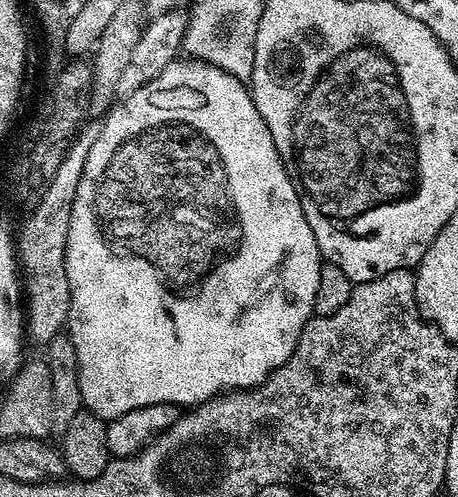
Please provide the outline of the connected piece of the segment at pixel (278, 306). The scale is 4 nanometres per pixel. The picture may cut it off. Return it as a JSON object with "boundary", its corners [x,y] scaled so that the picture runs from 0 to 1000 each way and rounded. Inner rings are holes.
{"boundary":[[[384,119],[362,131],[325,167],[317,167],[299,183],[275,189],[266,201],[236,217],[216,252],[212,282],[203,286],[203,296],[194,296],[194,320],[186,320],[186,344],[177,344],[177,368],[168,368],[168,392],[159,400],[151,481],[142,505],[142,545],[146,547],[151,586],[155,588],[151,676],[168,706],[177,803],[181,805],[183,823],[192,823],[197,831],[210,831],[214,839],[227,843],[273,835],[273,827],[299,827],[299,819],[325,819],[334,811],[424,819],[448,811],[459,799],[478,797],[489,787],[550,783],[557,775],[572,771],[596,746],[605,746],[605,738],[614,738],[614,730],[622,730],[631,722],[631,714],[640,714],[640,706],[648,698],[648,682],[662,664],[662,652],[688,630],[692,561],[701,561],[701,537],[710,531],[705,519],[697,513],[692,481],[683,481],[683,457],[675,457],[675,441],[666,441],[666,425],[657,416],[653,388],[644,382],[644,366],[635,362],[635,354],[627,348],[614,312],[596,288],[596,272],[587,272],[587,256],[579,256],[579,239],[570,239],[570,223],[561,223],[561,215],[548,197],[548,181],[533,165],[520,163],[509,151],[476,139],[472,131],[461,131],[454,123]]]}

